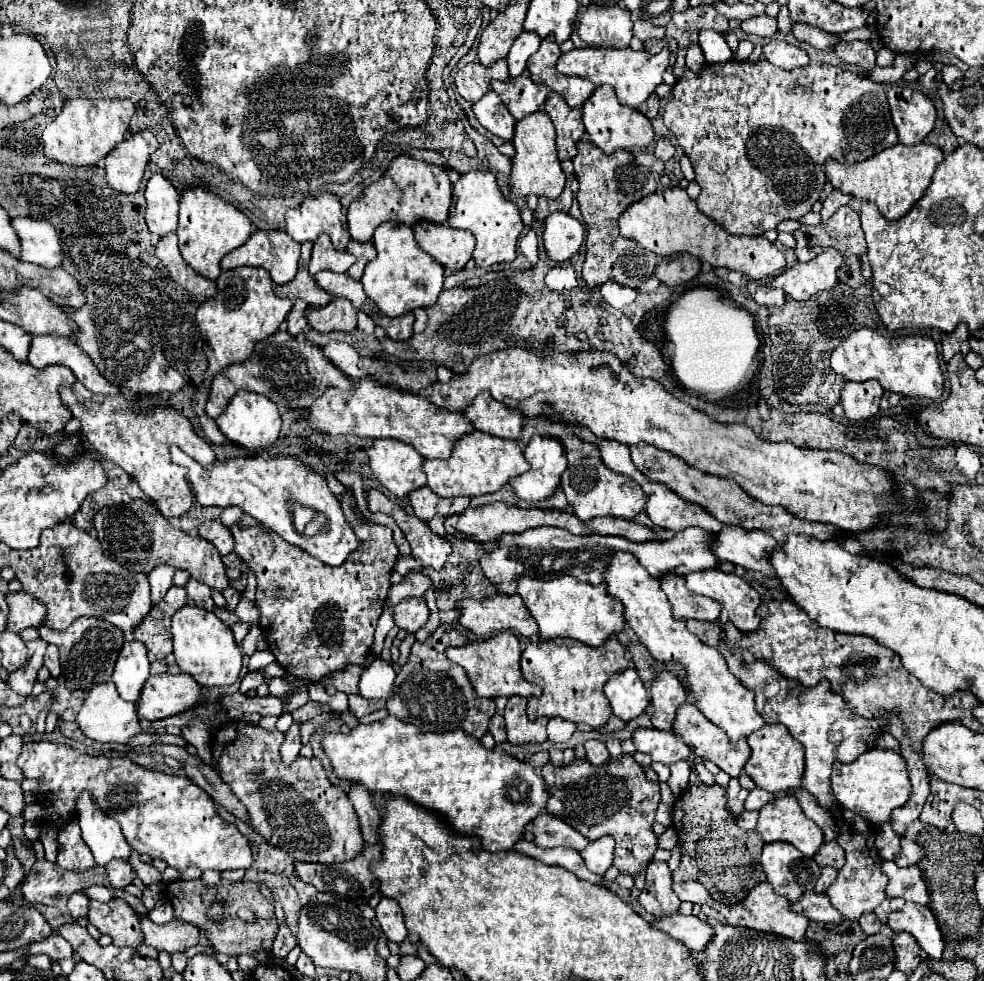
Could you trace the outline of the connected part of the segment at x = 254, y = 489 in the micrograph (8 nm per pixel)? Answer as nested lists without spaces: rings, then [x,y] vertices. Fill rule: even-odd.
[[[171,447],[171,457],[177,465],[187,467],[187,479],[195,493],[195,499],[201,505],[237,505],[265,527],[277,531],[287,543],[293,543],[313,557],[321,559],[329,565],[341,565],[351,551],[359,547],[359,539],[355,537],[353,529],[343,517],[341,505],[333,491],[329,489],[325,477],[313,471],[307,463],[303,463],[295,455],[275,455],[275,457],[237,457],[227,461],[215,461],[211,469],[203,469],[195,459],[185,455],[179,447]],[[307,509],[311,511],[313,519],[311,525],[297,523],[295,511]]]

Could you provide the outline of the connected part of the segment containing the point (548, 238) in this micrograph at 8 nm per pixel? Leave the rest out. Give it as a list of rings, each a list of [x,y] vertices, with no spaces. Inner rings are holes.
[[[549,213],[543,225],[543,247],[553,261],[567,261],[583,243],[583,225],[569,213]]]

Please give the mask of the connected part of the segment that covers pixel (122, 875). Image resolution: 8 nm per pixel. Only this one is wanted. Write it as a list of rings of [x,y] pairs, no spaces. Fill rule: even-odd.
[[[113,859],[113,861],[109,861],[107,863],[107,875],[109,875],[109,883],[111,883],[113,889],[125,889],[137,877],[135,869],[125,859]]]

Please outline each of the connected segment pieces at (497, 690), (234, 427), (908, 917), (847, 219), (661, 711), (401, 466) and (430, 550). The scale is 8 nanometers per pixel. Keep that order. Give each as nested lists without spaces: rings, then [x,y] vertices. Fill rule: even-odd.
[[[509,633],[509,637],[499,635],[499,637],[485,639],[481,643],[469,643],[463,647],[447,647],[445,653],[453,663],[465,669],[475,693],[481,697],[495,699],[495,697],[511,697],[511,695],[523,695],[523,697],[541,695],[541,687],[525,681],[521,675],[521,669],[519,669],[521,647],[519,647],[519,639],[513,633]]]
[[[237,391],[223,409],[223,413],[215,419],[215,423],[229,441],[239,443],[251,451],[271,445],[279,437],[279,429],[281,429],[281,417],[277,405],[269,401],[265,395],[257,395],[251,391]]]
[[[905,903],[905,907],[901,911],[889,913],[887,923],[893,931],[909,931],[927,955],[931,955],[935,959],[941,957],[941,953],[945,949],[945,941],[943,941],[939,923],[933,917],[929,907]]]
[[[845,205],[845,207],[837,209],[837,213],[831,219],[821,221],[819,225],[801,225],[793,233],[793,237],[795,237],[793,251],[795,251],[799,261],[809,261],[821,249],[833,247],[843,257],[843,265],[837,269],[837,277],[841,283],[851,285],[851,287],[861,287],[861,285],[867,285],[871,281],[871,265],[867,261],[867,245],[865,245],[865,237],[863,237],[861,223],[859,223],[859,213],[853,207]]]
[[[661,671],[651,685],[651,723],[655,729],[671,731],[677,709],[687,701],[687,691],[683,683],[669,671]]]
[[[375,439],[373,445],[367,449],[367,455],[369,455],[369,465],[371,465],[373,475],[395,497],[405,497],[409,491],[425,485],[425,475],[421,471],[423,457],[417,451],[413,451],[413,447],[409,447],[397,439]]]
[[[405,511],[401,513],[405,517],[405,525],[401,531],[405,539],[411,545],[411,555],[415,561],[419,561],[423,567],[433,567],[435,571],[441,571],[449,553],[451,553],[451,543],[445,541],[443,537],[435,535],[425,521],[421,521],[415,515],[407,515]],[[413,519],[413,523],[409,521]],[[409,521],[409,523],[407,523]]]

